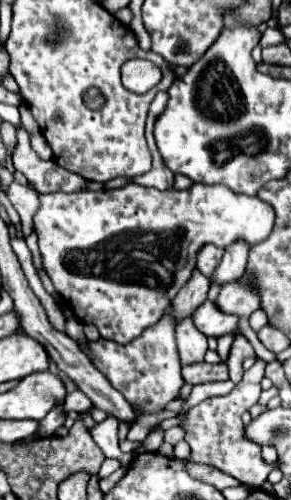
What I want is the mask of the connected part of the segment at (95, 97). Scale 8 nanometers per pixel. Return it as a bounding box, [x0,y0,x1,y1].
[84,88,104,108]

